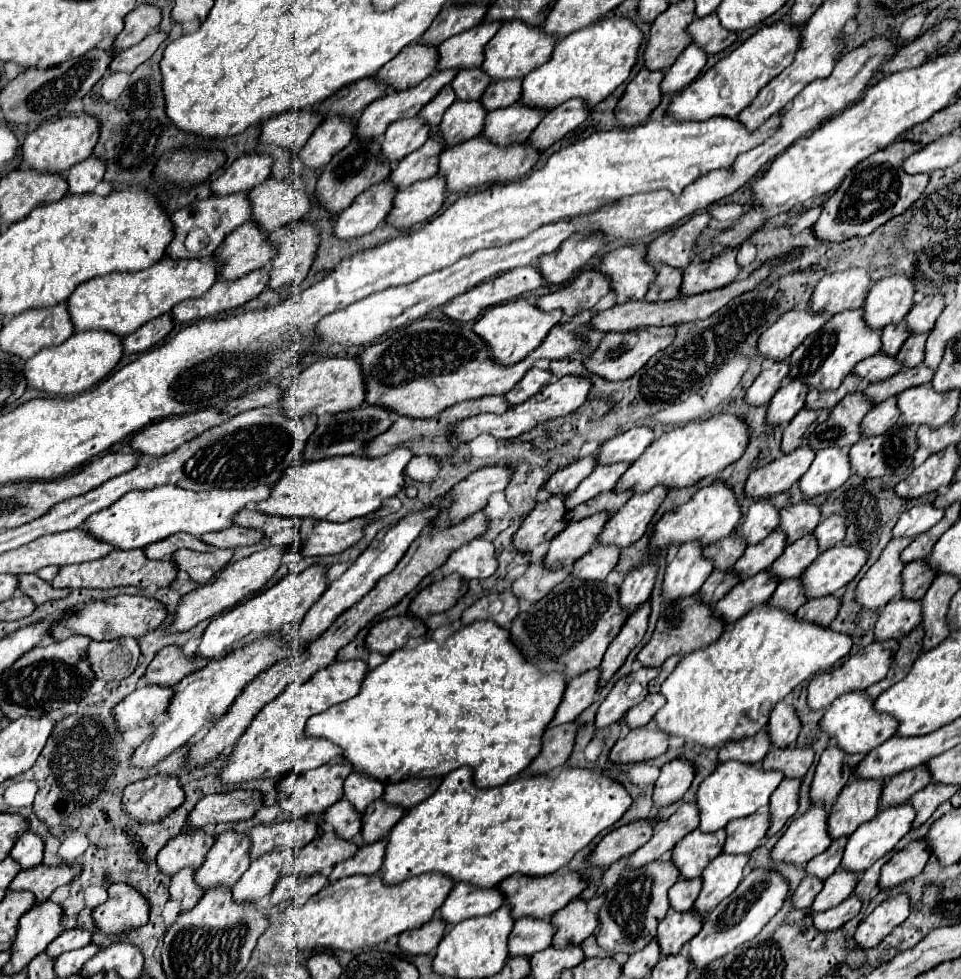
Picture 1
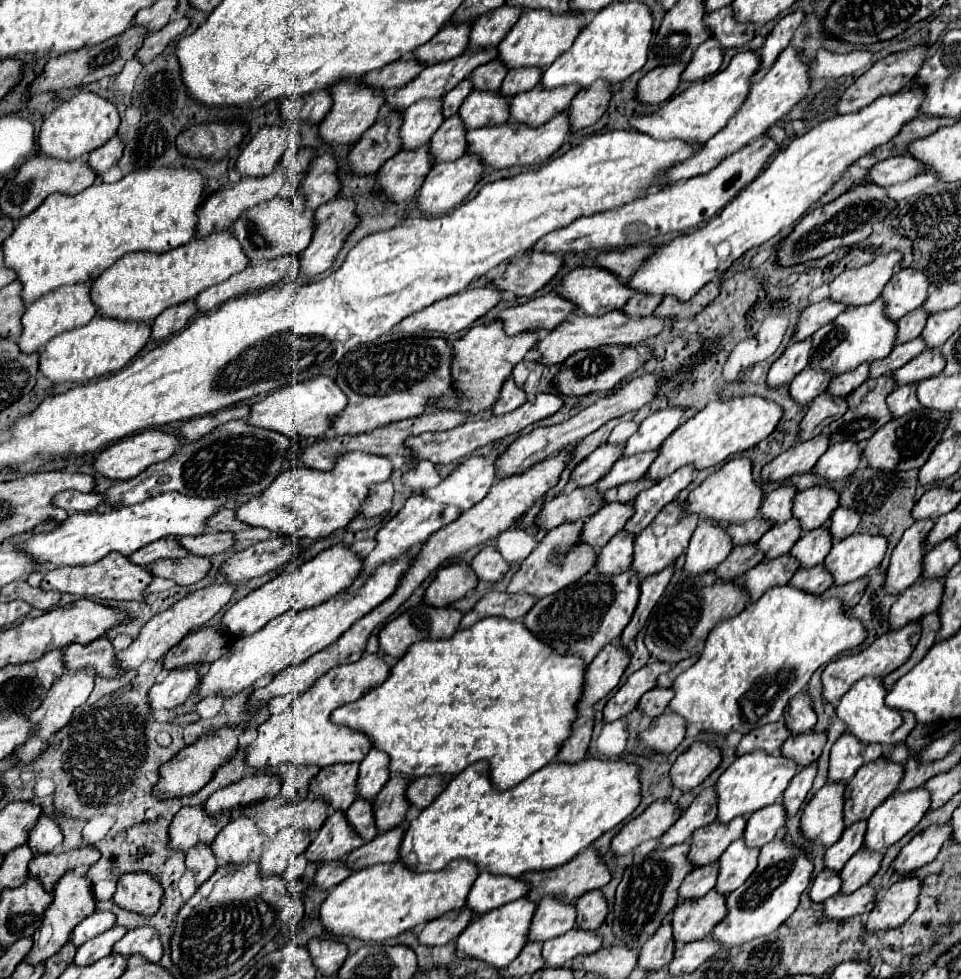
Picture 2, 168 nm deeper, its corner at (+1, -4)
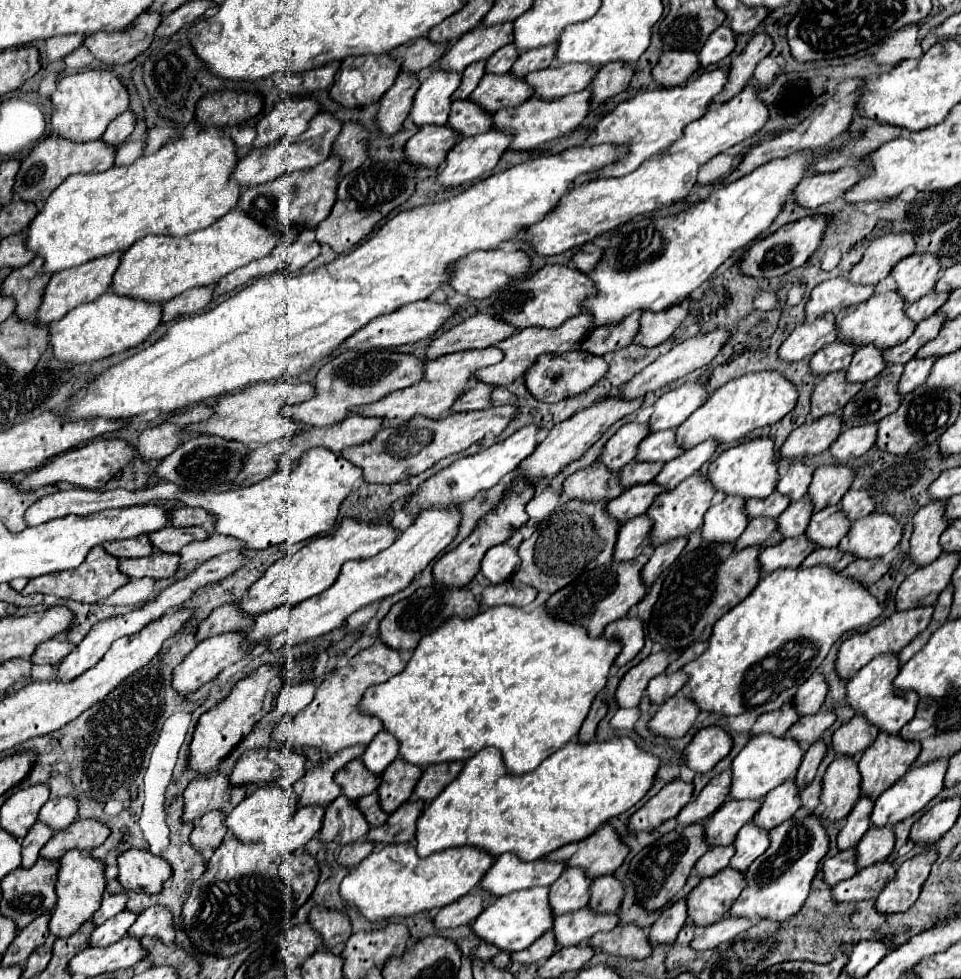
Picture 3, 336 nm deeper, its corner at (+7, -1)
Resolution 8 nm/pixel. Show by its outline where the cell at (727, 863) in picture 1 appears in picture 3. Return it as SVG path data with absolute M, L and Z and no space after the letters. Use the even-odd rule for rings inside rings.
M746 823L736 835L736 841L734 841L736 853L734 853L734 859L730 861L730 867L744 873L750 867L750 863L768 849L768 845L770 845L768 831L756 827L754 823Z

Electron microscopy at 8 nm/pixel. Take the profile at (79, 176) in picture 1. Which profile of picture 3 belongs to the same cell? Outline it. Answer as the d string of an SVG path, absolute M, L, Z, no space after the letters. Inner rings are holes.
M128 109L128 111L124 111L122 115L118 115L118 119L114 119L112 123L110 123L110 127L106 129L106 133L102 135L102 139L106 141L106 143L110 143L110 145L120 145L120 143L124 143L124 139L134 131L134 125L136 125L136 115Z

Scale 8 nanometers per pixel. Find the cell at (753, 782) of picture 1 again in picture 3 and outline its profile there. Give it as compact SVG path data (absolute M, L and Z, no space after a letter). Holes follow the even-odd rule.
M772 733L754 735L748 745L732 761L732 787L728 799L762 799L780 783L794 779L802 763L802 745L790 737L774 737Z

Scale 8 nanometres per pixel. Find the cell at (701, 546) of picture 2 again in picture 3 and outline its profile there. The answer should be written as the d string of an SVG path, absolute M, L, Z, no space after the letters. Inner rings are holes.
M728 495L722 503L712 505L704 515L702 537L704 541L736 541L748 525L746 499L738 495Z

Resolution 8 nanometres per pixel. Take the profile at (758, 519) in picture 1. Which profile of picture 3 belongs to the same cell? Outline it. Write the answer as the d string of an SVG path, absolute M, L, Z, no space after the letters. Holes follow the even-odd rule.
M796 461L790 465L788 473L784 477L780 477L778 481L778 491L784 495L790 495L792 501L802 499L802 495L806 495L810 483L812 483L812 473L814 469L802 461Z

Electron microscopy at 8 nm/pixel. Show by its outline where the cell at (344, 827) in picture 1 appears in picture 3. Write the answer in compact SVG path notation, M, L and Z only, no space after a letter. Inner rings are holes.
M376 793L364 795L362 799L358 799L358 809L364 813L366 821L372 827L378 827L378 825L382 825L388 819L386 811L382 811L382 807L380 807L380 797Z

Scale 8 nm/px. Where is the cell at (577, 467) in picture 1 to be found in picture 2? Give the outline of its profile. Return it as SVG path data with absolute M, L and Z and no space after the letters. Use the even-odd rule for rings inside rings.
M600 444L588 458L584 458L570 474L570 482L574 486L592 486L596 484L610 468L612 462L616 462L622 456L624 446L612 446L612 444Z

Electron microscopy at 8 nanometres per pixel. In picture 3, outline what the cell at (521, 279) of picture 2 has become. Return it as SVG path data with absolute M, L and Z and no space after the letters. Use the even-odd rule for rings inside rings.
M502 249L474 251L474 253L470 253L470 255L458 259L456 263L450 265L448 285L456 293L466 295L470 299L486 299L492 293L496 293L498 289L502 289L508 283L512 283L514 279L524 277L528 265L530 265L530 259L528 259L528 255L524 251L502 251Z

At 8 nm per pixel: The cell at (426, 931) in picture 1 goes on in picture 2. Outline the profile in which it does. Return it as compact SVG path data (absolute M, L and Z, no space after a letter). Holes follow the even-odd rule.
M450 910L440 918L430 920L418 934L420 944L424 946L442 946L454 940L470 922L472 912L470 910Z

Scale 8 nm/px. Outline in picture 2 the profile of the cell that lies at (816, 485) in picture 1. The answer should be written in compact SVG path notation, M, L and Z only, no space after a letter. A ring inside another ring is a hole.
M854 442L832 444L814 466L814 474L824 482L836 482L848 478L860 462L860 448Z

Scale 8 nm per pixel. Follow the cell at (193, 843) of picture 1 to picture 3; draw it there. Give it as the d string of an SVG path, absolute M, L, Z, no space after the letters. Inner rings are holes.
M198 775L184 791L184 819L194 821L206 811L222 809L230 813L246 797L246 787L230 787L228 775Z

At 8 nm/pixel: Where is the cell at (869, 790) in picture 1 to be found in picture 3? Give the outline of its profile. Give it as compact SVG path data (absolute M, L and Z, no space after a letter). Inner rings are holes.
M880 731L876 741L858 761L862 773L862 795L876 799L910 769L918 753L920 743L908 743L900 735Z

